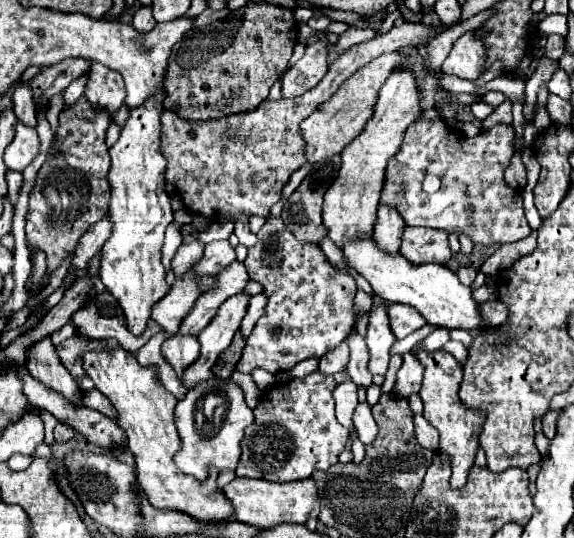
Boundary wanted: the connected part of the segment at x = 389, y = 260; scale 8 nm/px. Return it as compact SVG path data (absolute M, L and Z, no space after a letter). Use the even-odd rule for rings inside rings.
M364 238L364 240L354 240L348 242L344 246L344 256L348 260L348 264L362 274L374 288L374 292L378 296L382 296L386 302L400 302L400 304L410 304L414 306L428 324L434 326L444 326L448 330L452 328L462 328L466 332L470 332L472 336L478 336L484 328L484 322L480 320L480 312L478 312L478 304L472 300L472 290L464 284L460 284L460 280L456 278L456 274L442 266L442 264L412 264L408 262L404 256L396 254L390 256L382 250L378 250L376 242L372 238Z

